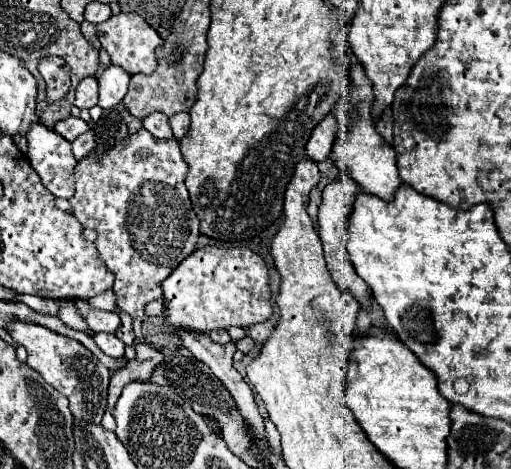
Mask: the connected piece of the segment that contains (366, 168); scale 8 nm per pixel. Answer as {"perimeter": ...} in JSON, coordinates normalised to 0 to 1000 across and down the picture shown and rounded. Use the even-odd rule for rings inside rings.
{"perimeter":[[[693,122],[689,130],[689,168],[693,168],[693,190],[681,198],[681,207],[669,207],[661,220],[658,220],[658,241],[661,241],[661,258],[665,258],[665,271],[677,275],[673,288],[665,288],[654,305],[654,335],[658,335],[658,348],[661,356],[681,373],[689,377],[708,403],[712,412],[724,412],[724,416],[736,416],[751,429],[771,429],[771,412],[775,403],[787,394],[787,382],[779,373],[779,352],[775,352],[775,322],[767,309],[759,309],[736,279],[732,271],[732,258],[724,249],[724,232],[728,232],[728,181],[712,156],[712,143],[708,134]],[[701,224],[701,241],[705,241],[705,258],[693,267],[693,271],[681,271],[681,249],[685,249],[685,237],[689,228]]]}

